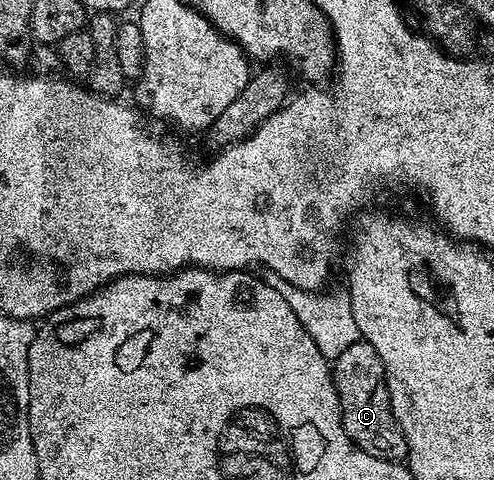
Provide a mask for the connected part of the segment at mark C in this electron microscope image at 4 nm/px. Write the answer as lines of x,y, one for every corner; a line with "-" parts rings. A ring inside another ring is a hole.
359,340
333,359
332,373
342,409
344,432
348,432
350,439
368,452
368,456
402,462
406,457
406,437
392,412
390,393
386,387
386,369
380,360
380,352
376,352
372,344

